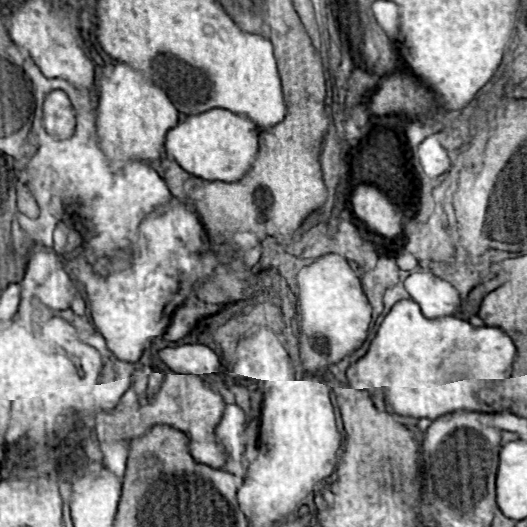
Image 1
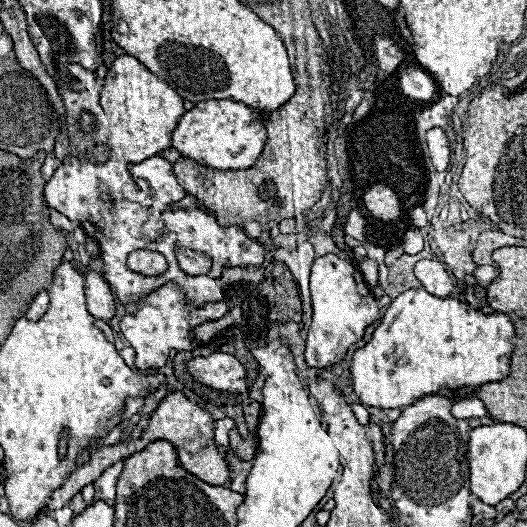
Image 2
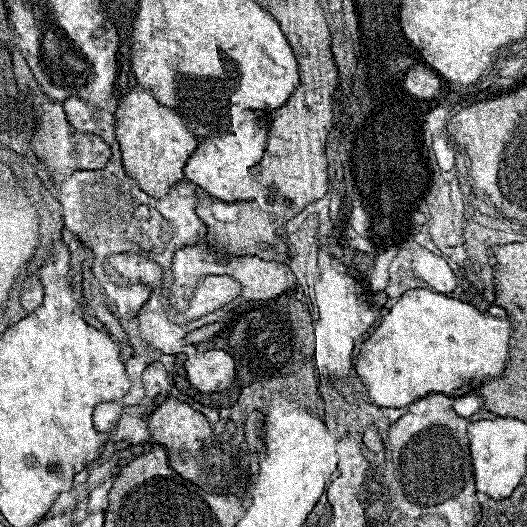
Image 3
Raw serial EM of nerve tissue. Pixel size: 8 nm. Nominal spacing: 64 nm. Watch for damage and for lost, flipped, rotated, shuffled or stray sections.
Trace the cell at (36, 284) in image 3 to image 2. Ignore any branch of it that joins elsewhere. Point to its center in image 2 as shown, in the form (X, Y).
(40, 306)

